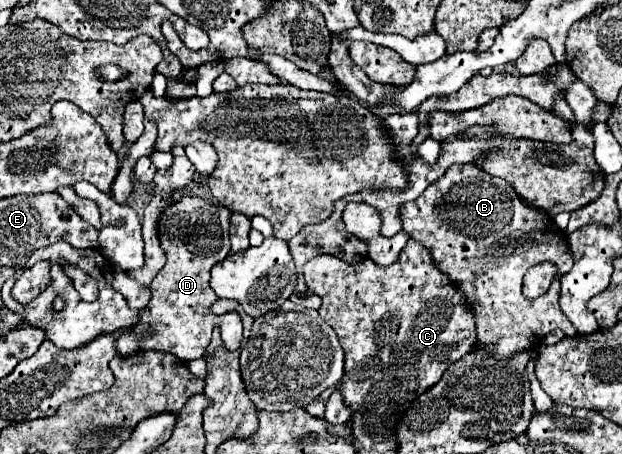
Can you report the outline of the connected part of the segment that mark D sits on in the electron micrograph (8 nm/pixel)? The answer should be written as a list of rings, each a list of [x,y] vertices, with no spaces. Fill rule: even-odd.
[[[181,196],[181,200],[169,204],[159,218],[159,242],[165,250],[167,262],[151,282],[151,300],[147,308],[141,310],[141,318],[133,332],[139,336],[141,350],[157,350],[157,352],[171,352],[179,360],[189,362],[201,358],[205,348],[211,342],[211,332],[217,324],[217,316],[209,312],[209,306],[217,300],[217,294],[209,286],[209,270],[227,258],[231,244],[229,244],[229,218],[231,212],[223,204],[211,204],[197,196]]]

